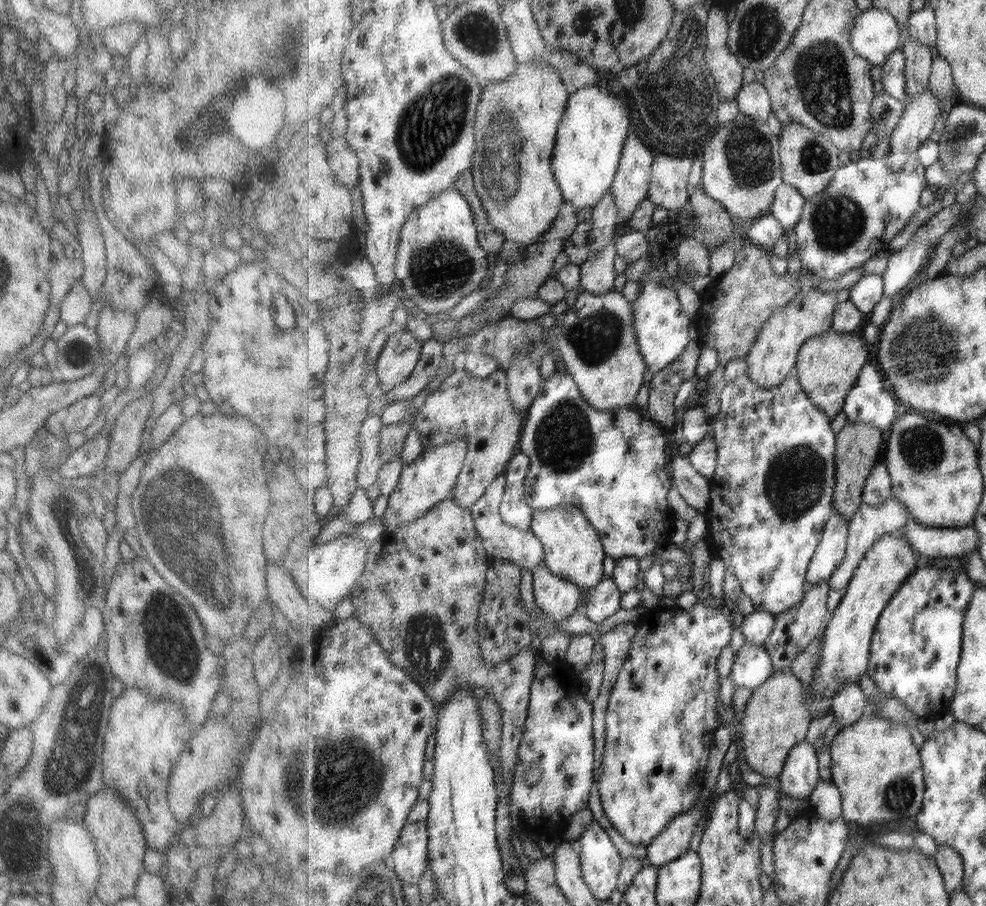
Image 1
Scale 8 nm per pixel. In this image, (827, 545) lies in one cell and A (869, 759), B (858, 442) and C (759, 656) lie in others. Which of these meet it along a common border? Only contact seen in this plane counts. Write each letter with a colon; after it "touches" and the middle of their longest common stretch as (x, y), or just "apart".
A: apart
B: touches (842, 513)
C: apart

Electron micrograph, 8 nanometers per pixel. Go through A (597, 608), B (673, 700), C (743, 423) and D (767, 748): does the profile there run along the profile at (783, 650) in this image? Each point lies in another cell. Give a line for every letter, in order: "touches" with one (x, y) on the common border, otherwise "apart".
A: apart
B: apart
C: touches (792, 607)
D: touches (783, 670)

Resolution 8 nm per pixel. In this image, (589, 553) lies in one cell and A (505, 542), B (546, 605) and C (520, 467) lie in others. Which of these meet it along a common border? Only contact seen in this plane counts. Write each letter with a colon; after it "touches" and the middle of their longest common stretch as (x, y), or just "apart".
A: touches (540, 541)
B: touches (561, 575)
C: touches (532, 519)

